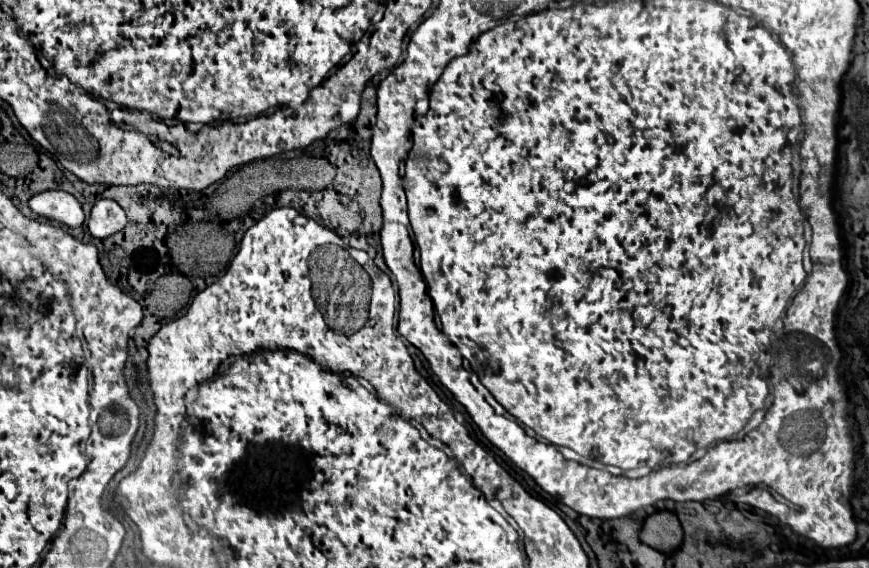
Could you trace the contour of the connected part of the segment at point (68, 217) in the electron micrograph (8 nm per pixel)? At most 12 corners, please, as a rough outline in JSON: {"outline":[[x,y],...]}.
{"outline":[[63,190],[31,196],[35,214],[79,228],[85,220],[75,196]]}

